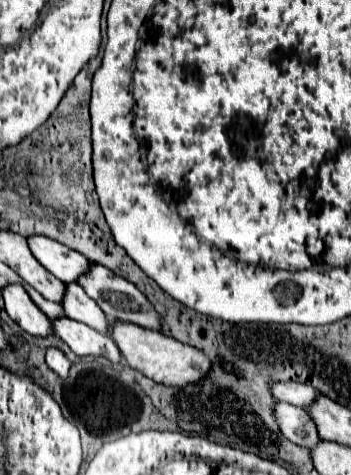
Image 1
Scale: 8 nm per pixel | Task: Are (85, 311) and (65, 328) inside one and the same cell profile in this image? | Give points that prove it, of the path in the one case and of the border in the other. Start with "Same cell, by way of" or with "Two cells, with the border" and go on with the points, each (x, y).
Two cells, with the border (65, 316), (69, 317), (69, 319), (80, 321), (92, 327), (95, 331), (103, 333), (103, 335), (108, 335)

